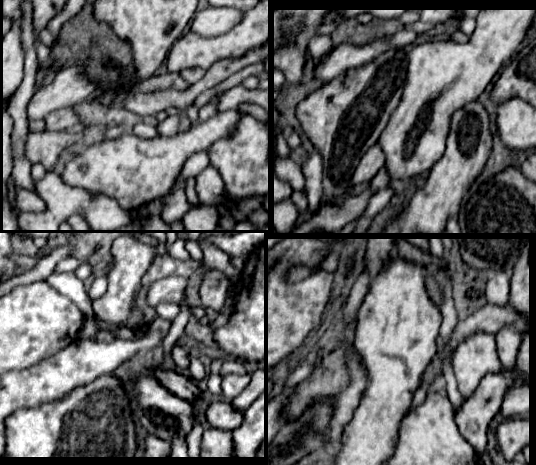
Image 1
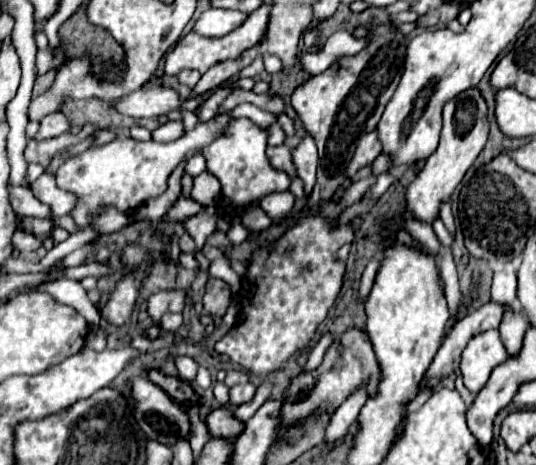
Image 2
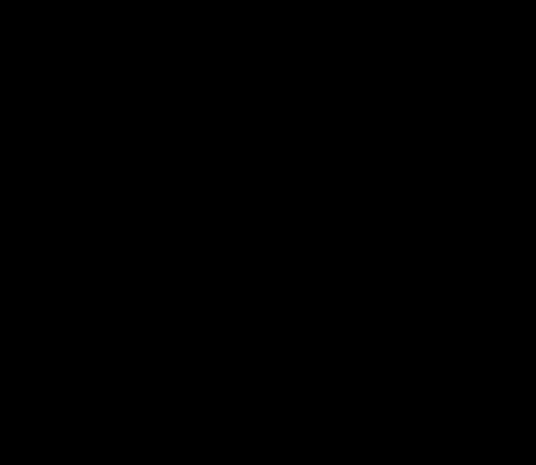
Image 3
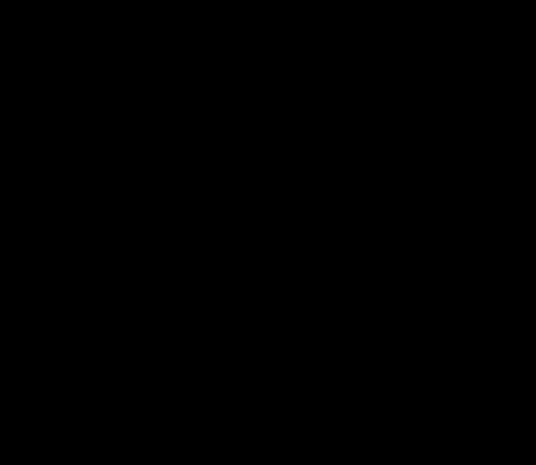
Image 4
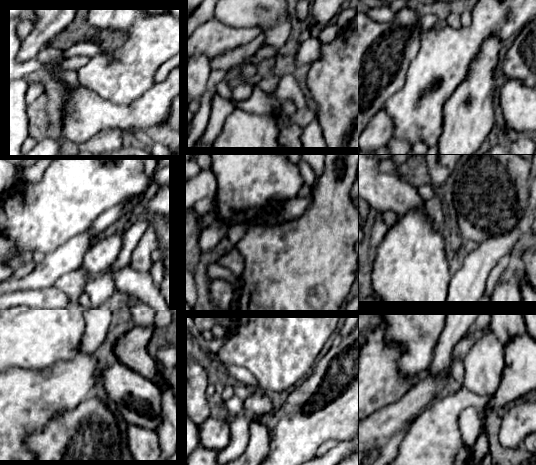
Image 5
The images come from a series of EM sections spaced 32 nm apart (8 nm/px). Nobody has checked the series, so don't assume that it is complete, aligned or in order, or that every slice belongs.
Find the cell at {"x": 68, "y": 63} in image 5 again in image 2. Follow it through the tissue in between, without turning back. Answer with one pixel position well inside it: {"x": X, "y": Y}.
{"x": 45, "y": 62}

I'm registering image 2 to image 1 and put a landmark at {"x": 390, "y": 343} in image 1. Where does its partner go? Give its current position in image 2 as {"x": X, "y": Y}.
{"x": 397, "y": 337}

